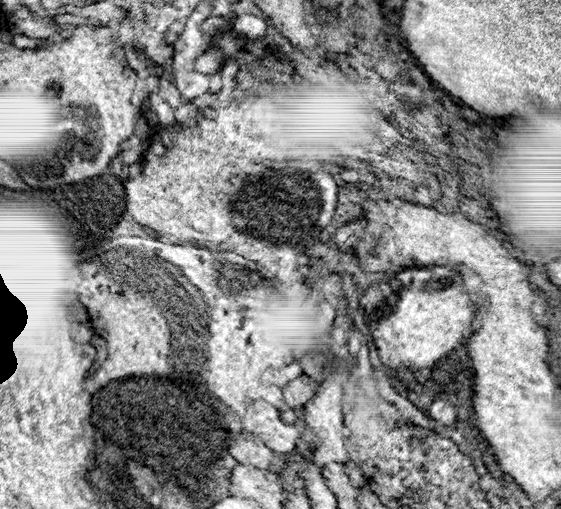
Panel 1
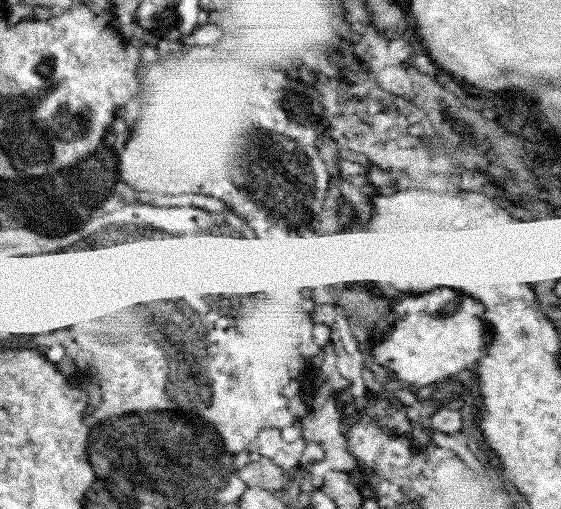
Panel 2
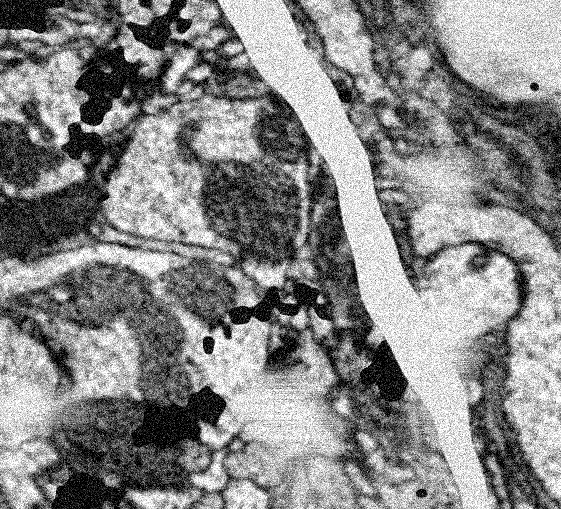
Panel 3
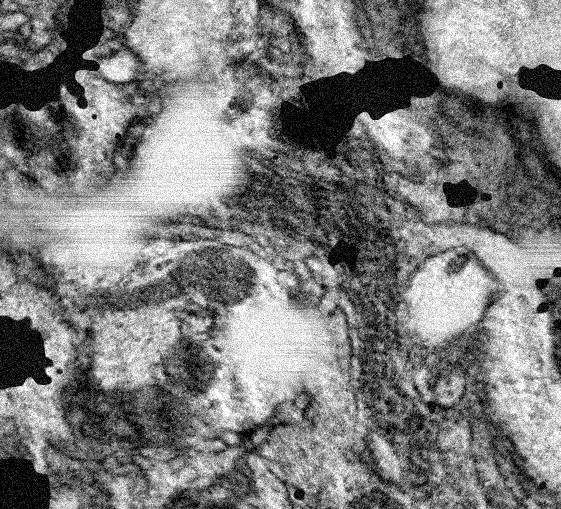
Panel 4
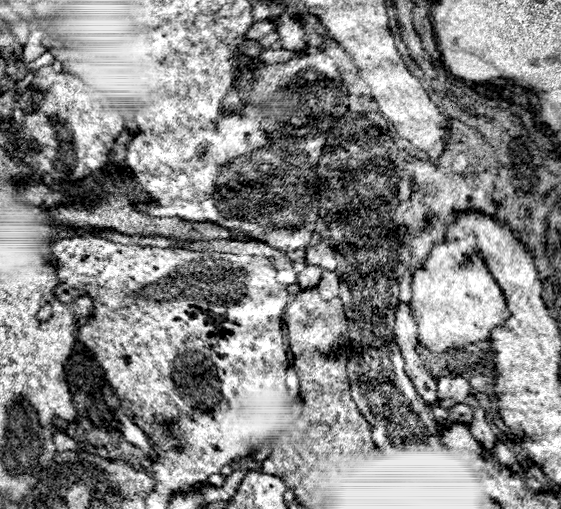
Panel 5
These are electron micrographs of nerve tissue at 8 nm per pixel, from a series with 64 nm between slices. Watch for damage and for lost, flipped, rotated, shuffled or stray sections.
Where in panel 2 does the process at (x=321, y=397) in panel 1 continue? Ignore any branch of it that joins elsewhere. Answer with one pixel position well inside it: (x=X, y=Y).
(x=323, y=426)

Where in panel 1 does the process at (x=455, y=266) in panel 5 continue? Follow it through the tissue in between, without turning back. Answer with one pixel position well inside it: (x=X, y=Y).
(x=423, y=314)

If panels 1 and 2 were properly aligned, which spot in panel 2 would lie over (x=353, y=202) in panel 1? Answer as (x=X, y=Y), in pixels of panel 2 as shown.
(x=344, y=194)

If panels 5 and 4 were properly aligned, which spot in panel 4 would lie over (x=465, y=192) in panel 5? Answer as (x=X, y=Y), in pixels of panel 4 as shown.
(x=460, y=212)

